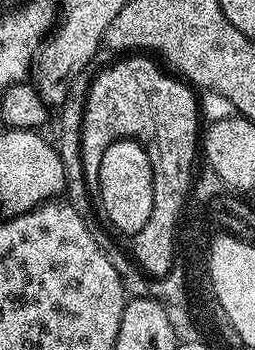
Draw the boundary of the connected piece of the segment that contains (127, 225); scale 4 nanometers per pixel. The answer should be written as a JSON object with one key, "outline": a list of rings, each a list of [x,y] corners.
{"outline":[[[120,138],[112,141],[105,154],[100,156],[100,172],[97,175],[99,184],[99,196],[97,192],[97,204],[103,207],[107,220],[119,232],[124,232],[127,238],[133,238],[141,230],[139,224],[149,219],[149,213],[153,210],[153,178],[154,170],[150,168],[149,156],[138,141],[130,138]]]}

